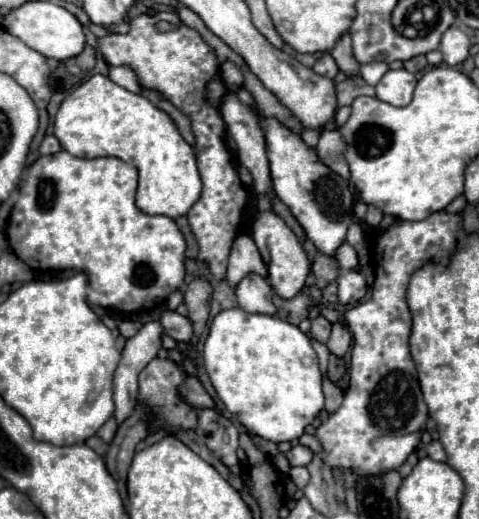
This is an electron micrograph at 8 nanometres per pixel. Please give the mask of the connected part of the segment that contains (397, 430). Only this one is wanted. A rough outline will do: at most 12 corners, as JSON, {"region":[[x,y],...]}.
{"region":[[444,210],[378,236],[384,276],[346,312],[350,386],[316,430],[346,486],[398,468],[428,408],[410,276],[448,266]]}

